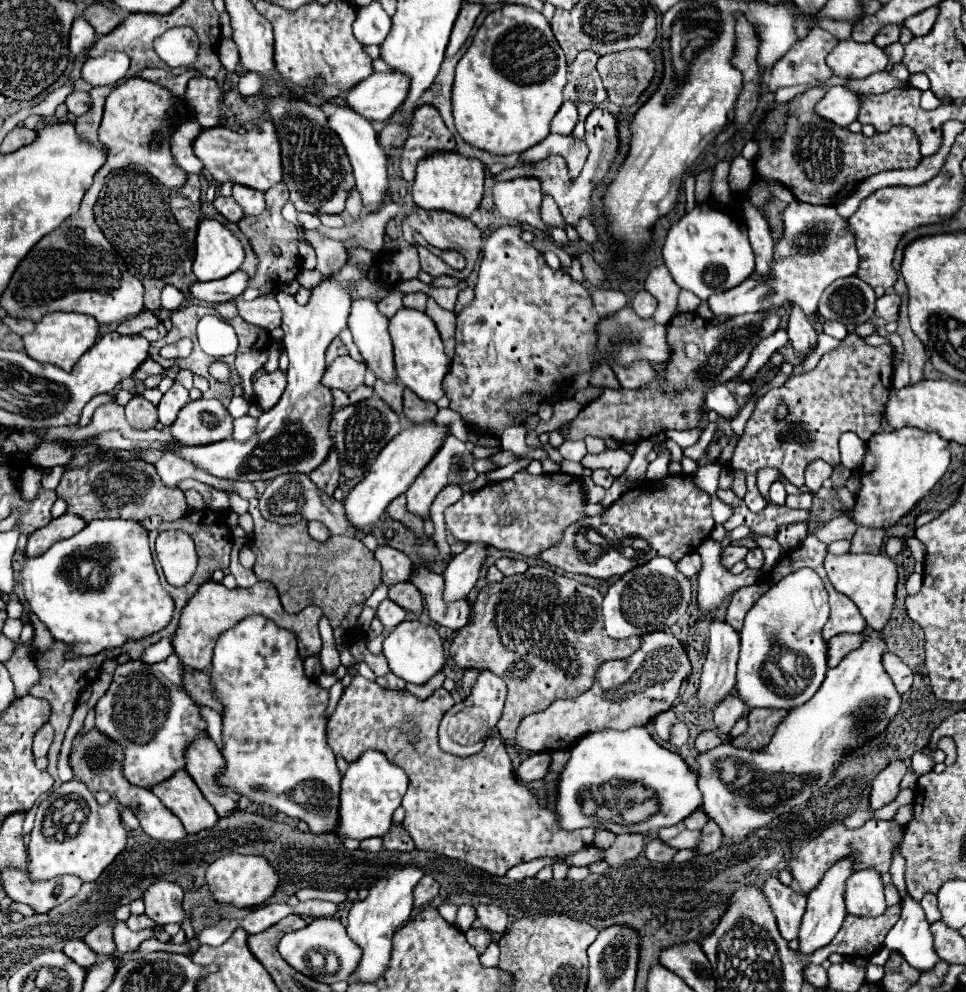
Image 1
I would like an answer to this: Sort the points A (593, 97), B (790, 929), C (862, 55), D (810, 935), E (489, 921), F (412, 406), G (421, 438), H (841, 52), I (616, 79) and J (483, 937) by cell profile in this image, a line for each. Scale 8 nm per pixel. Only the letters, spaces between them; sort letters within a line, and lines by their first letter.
A
B
C H
D
E
F
G
I
J

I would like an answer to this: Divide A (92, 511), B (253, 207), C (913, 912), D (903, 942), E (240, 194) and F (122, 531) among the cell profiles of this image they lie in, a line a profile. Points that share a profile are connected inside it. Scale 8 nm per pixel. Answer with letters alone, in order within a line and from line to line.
A
B E
C D
F

